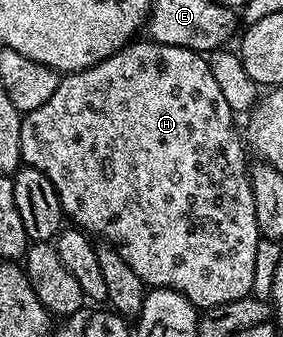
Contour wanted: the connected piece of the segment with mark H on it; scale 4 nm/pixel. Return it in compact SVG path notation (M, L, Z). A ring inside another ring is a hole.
M152 40L141 41L130 42L128 46L117 50L110 58L91 68L66 73L47 104L22 117L19 132L21 161L31 168L39 168L39 172L43 172L43 176L47 176L51 184L55 184L55 192L59 192L62 215L68 221L70 218L73 221L70 223L76 229L113 246L146 287L171 288L187 296L187 300L191 300L191 304L201 310L250 297L255 275L256 246L262 237L255 220L255 196L251 192L247 162L245 166L246 147L243 145L242 135L241 138L237 135L237 126L233 123L235 113L228 107L218 87L218 81L212 75L210 59L204 53L182 46L164 46Z

